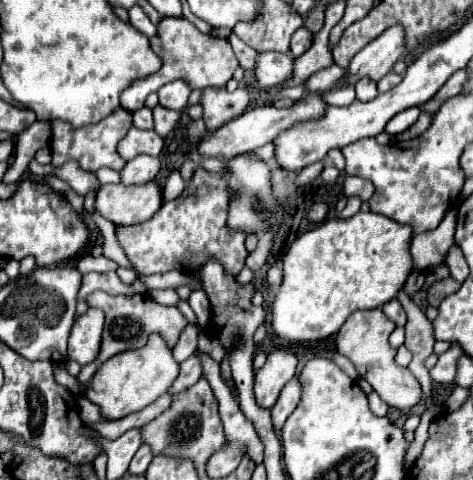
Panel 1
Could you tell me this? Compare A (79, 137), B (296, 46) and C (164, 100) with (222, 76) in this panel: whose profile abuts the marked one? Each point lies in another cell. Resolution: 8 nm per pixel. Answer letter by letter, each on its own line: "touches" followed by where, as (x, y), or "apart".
A: touches (125, 109)
B: apart
C: touches (175, 80)

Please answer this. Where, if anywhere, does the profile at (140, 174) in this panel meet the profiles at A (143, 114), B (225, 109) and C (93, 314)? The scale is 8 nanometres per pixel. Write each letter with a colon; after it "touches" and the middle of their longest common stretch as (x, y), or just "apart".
A: apart
B: apart
C: apart

